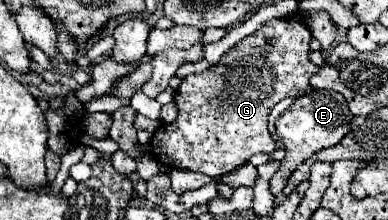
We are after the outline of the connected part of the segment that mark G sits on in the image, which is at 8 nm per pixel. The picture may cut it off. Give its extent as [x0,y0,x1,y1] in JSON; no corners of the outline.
[150,18,318,176]

